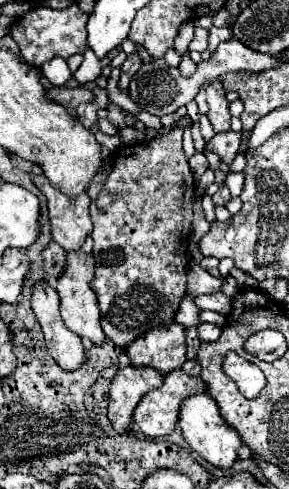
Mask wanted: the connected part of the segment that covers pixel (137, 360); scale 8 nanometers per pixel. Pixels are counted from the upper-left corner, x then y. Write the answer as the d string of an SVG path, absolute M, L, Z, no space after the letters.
M170 320L126 346L126 354L134 366L154 366L160 372L172 372L186 360L186 326Z

